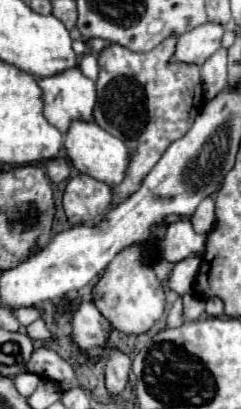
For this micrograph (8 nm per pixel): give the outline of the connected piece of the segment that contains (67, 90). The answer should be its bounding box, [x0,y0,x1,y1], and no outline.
[38,67,96,133]

